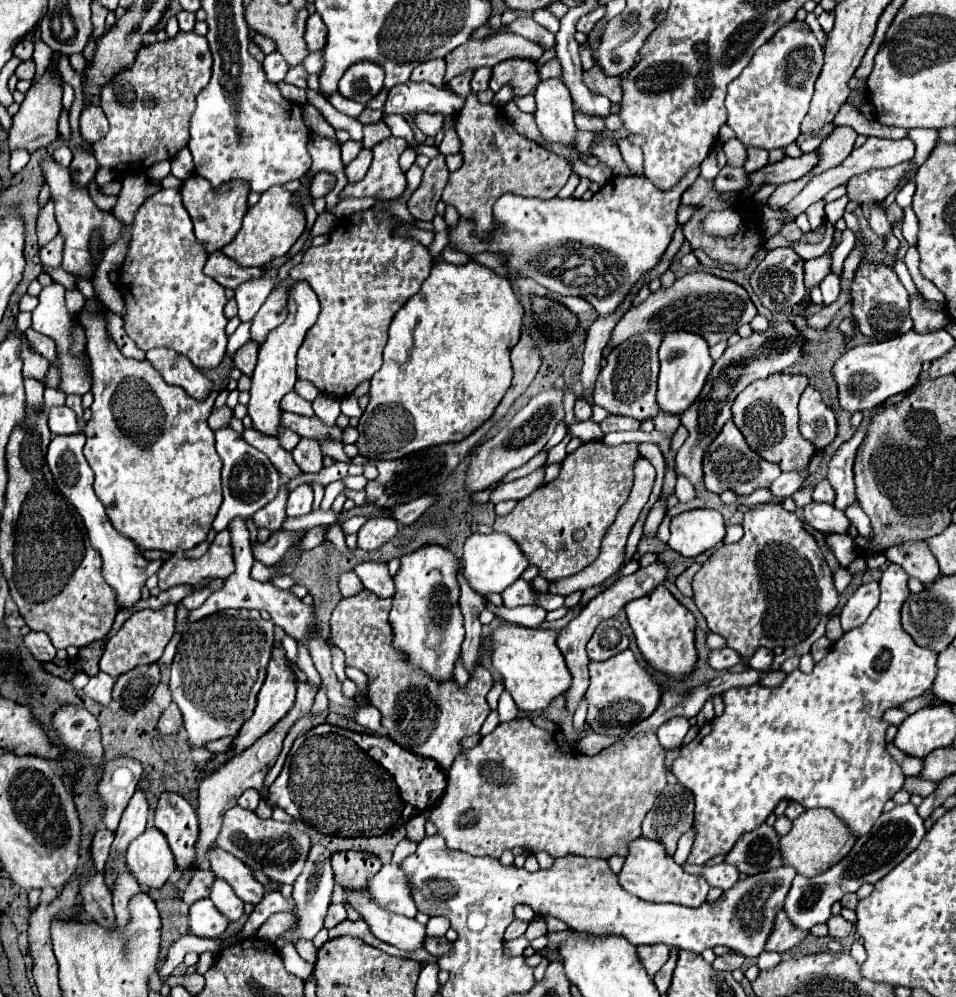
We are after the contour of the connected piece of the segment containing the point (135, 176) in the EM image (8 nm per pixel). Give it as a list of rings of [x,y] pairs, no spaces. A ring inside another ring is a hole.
[[[131,173],[123,179],[123,189],[121,189],[111,213],[121,223],[127,223],[127,227],[131,227],[131,219],[135,217],[135,211],[141,207],[143,201],[147,201],[147,197],[155,195],[159,189],[161,187],[153,185],[145,177],[145,173]]]

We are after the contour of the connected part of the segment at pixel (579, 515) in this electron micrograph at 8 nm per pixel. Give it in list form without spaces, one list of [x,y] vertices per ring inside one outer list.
[[[603,441],[583,443],[575,453],[565,457],[565,461],[561,463],[561,473],[555,481],[541,485],[537,491],[517,501],[515,509],[509,515],[495,519],[493,529],[511,535],[519,543],[523,553],[527,555],[529,563],[539,567],[541,577],[549,581],[559,581],[569,575],[575,575],[597,559],[599,543],[605,531],[611,527],[619,507],[627,501],[631,493],[633,465],[635,465],[635,459],[639,457],[641,457],[639,443],[621,443],[617,447],[609,447]]]

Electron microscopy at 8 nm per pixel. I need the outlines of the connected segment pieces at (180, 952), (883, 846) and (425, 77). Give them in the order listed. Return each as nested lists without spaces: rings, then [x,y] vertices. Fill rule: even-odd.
[[[185,935],[185,937],[177,939],[169,947],[167,957],[163,959],[163,963],[157,967],[157,979],[165,981],[173,973],[173,969],[179,963],[183,963],[185,953],[189,953],[189,951],[195,951],[195,953],[203,953],[203,951],[219,953],[219,945],[221,945],[219,939],[203,939],[203,937],[197,937],[197,935]]]
[[[913,803],[897,805],[893,811],[883,813],[873,829],[867,835],[861,835],[847,857],[843,857],[837,865],[827,869],[825,873],[819,873],[815,877],[803,877],[795,875],[793,885],[785,899],[785,911],[789,919],[795,923],[795,927],[809,931],[817,923],[825,923],[831,917],[831,905],[835,901],[841,901],[845,893],[855,893],[863,883],[877,883],[883,879],[891,869],[897,867],[925,837],[927,829],[923,825],[923,819],[919,817]]]
[[[429,59],[427,63],[419,63],[419,67],[413,71],[413,81],[429,81],[437,87],[443,85],[445,75],[445,59]]]

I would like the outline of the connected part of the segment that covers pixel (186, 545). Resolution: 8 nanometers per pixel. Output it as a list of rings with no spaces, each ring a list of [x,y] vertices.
[[[105,307],[95,313],[87,309],[79,313],[93,373],[93,417],[81,431],[87,437],[85,457],[95,473],[95,493],[103,501],[113,527],[135,545],[179,555],[207,539],[211,523],[221,507],[221,463],[215,451],[213,431],[207,425],[215,395],[205,401],[191,399],[183,389],[167,385],[151,363],[123,357],[115,343],[111,343],[111,335],[107,335],[105,319]]]

